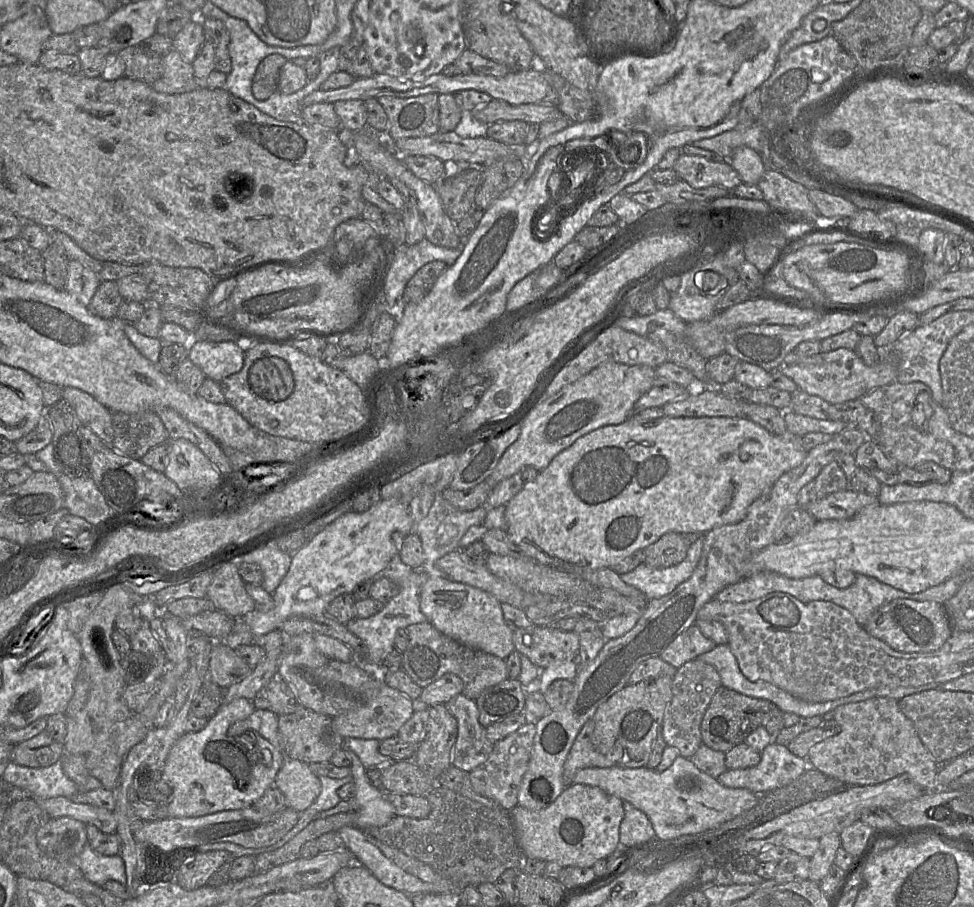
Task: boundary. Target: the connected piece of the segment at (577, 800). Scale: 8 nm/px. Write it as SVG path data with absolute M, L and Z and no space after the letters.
M571 784L567 786L564 791L552 803L550 803L547 807L541 810L528 810L518 804L513 809L509 810L507 814L509 819L512 820L514 824L515 835L517 838L518 845L525 857L541 859L545 862L555 861L559 863L562 867L592 867L598 860L609 856L618 847L618 844L620 843L620 824L624 818L624 806L623 800L614 795L606 793L598 787L589 786L585 784Z

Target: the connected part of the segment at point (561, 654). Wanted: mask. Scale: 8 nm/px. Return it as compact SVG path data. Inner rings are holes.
M532 625L528 628L513 630L515 650L525 655L539 669L543 669L556 661L578 660L579 637L574 631L562 631L550 626Z

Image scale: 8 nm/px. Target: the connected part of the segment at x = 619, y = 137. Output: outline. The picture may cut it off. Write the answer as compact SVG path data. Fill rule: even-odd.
M611 131L606 135L594 138L578 138L569 141L565 146L565 153L576 145L590 145L590 148L598 148L609 154L612 162L618 167L626 170L635 169L639 165L629 164L619 157L619 152L627 148L630 144L630 138L634 132Z

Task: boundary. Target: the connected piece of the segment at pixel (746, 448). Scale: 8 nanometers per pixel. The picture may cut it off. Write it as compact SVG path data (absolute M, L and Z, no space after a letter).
M633 415L621 424L603 426L578 438L570 447L557 454L545 469L539 471L535 480L525 483L522 490L505 505L506 533L526 556L541 565L565 573L612 568L637 550L644 550L655 543L668 532L706 534L723 525L742 521L749 506L766 494L784 473L798 467L806 455L807 451L801 443L800 436L788 431L782 435L772 434L743 416L677 418L662 416L654 420L640 420Z

